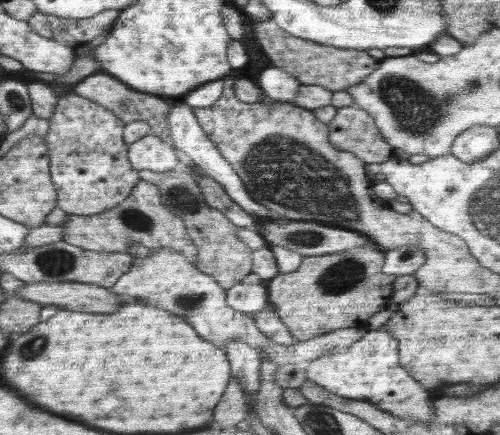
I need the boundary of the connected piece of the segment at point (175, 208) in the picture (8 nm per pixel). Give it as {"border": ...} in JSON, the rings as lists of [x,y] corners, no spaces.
{"border":[[[181,168],[165,172],[153,172],[145,169],[138,173],[141,180],[152,183],[160,191],[161,205],[183,220],[189,237],[198,249],[198,254],[192,262],[195,269],[215,278],[215,281],[226,290],[251,274],[252,249],[249,249],[243,240],[237,237],[238,227],[233,225],[233,222],[225,217],[224,213],[205,203],[203,195],[201,195],[201,188],[191,174]]]}

